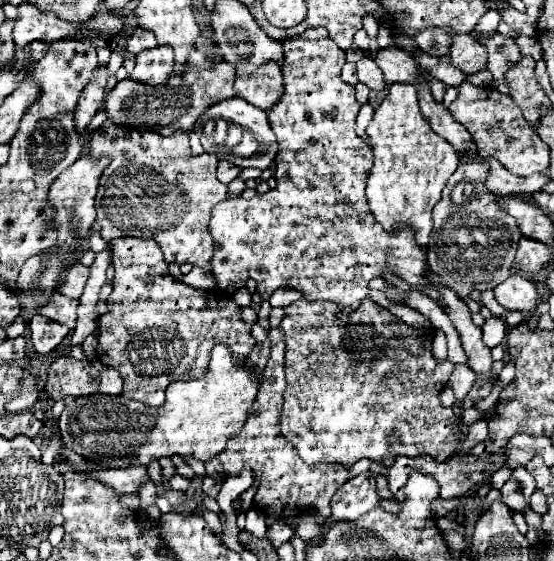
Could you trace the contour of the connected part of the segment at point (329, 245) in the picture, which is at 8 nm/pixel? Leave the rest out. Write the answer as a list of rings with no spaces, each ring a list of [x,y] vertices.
[[[307,29],[305,33],[297,35],[297,37],[289,37],[289,39],[283,39],[281,41],[283,45],[283,51],[285,51],[285,57],[283,57],[283,95],[279,97],[279,101],[267,109],[267,119],[271,123],[271,129],[275,131],[275,137],[277,137],[277,143],[279,143],[279,155],[275,157],[275,181],[277,181],[277,187],[263,193],[263,195],[255,195],[253,199],[243,199],[243,197],[229,197],[225,201],[221,201],[219,205],[213,207],[211,211],[211,221],[209,221],[209,231],[213,235],[213,241],[215,241],[215,251],[213,251],[213,275],[215,275],[215,281],[219,285],[219,289],[223,291],[235,291],[239,287],[245,285],[247,279],[255,279],[257,281],[257,293],[261,295],[261,299],[269,299],[273,295],[275,289],[279,287],[287,287],[287,289],[293,289],[293,291],[299,291],[301,293],[301,299],[305,301],[317,301],[317,299],[323,299],[323,301],[333,301],[335,305],[339,307],[353,307],[357,309],[359,303],[369,295],[369,281],[373,277],[379,277],[381,273],[391,273],[399,279],[403,279],[405,283],[413,285],[413,287],[435,287],[439,291],[439,301],[441,301],[441,309],[445,311],[445,315],[451,319],[451,323],[455,325],[459,337],[461,337],[461,343],[463,343],[463,349],[467,353],[467,365],[477,373],[477,375],[483,375],[487,377],[487,381],[493,383],[493,387],[499,385],[499,377],[491,371],[491,365],[493,365],[493,359],[491,359],[491,349],[483,345],[481,341],[481,329],[471,321],[471,311],[469,307],[465,305],[463,299],[459,299],[451,289],[443,287],[443,285],[435,285],[429,277],[427,277],[427,259],[425,259],[425,249],[421,249],[415,241],[415,231],[411,231],[411,227],[397,227],[395,231],[383,231],[383,227],[379,227],[379,223],[375,221],[375,217],[371,215],[371,209],[367,205],[367,199],[365,199],[365,185],[367,185],[367,175],[371,171],[371,165],[373,165],[373,153],[371,153],[371,147],[355,133],[355,117],[359,113],[359,103],[355,99],[355,87],[353,85],[347,85],[341,81],[341,67],[345,65],[345,51],[335,47],[335,41],[327,35],[325,29]]]

